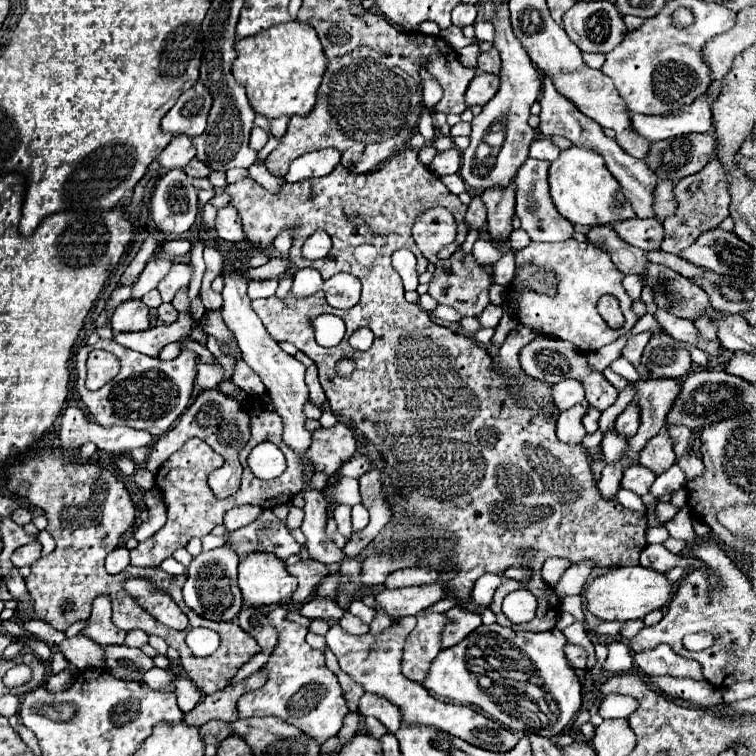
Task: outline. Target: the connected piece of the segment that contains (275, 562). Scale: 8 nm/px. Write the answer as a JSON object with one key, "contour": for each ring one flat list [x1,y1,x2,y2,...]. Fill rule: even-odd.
{"contour":[[252,552,252,554,244,556,240,560,238,572,240,572,238,584,240,584,240,590,242,590,244,602,248,606,270,606,270,604,290,600,296,586,298,586,298,580,286,570,286,564,280,558,276,558,274,554,268,554,268,552]]}

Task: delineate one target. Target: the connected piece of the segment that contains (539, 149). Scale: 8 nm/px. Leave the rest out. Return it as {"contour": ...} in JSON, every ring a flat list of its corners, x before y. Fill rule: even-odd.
{"contour":[[538,138,530,144,530,158,536,158,536,160,546,160,546,162,552,162,554,160,554,144,548,140,548,138]]}

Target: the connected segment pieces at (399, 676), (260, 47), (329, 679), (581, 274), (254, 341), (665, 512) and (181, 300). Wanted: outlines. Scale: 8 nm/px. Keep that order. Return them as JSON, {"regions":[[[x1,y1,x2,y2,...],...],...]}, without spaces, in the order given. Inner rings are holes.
{"regions":[[[402,616,402,618,392,620,388,630,384,630,376,636,370,632,364,636,352,636,352,634,344,632,338,624,332,624,326,634,326,644,336,654,340,668,346,674,350,674,358,684,362,684,366,692,384,696,390,702,400,706,404,724,430,724,430,726,448,730,448,734,458,736,478,748,492,750,492,752,512,750,518,744,518,736,514,732,510,732,508,728,500,726,498,722,486,718,484,714,480,714,478,710,474,710,470,706,452,704,452,702,434,698,422,684,412,682,402,674,402,668,400,668,402,650,404,650,404,642,406,642,408,634,414,630,414,626,416,626,414,616]],[[300,22,278,24,256,36,238,40,236,52,238,58,232,64,232,74,246,88,250,106,256,114,278,118,282,114,306,116,312,112,316,92,328,64,314,28]],[[276,606,270,612,270,622,278,630,278,644,268,664,264,666,264,670,268,672,268,682,260,690,244,694,238,700,238,712,240,718,278,716,298,726,316,742,324,742,338,734,344,724,344,716,348,714,348,706,336,674,330,672,324,664,324,652,314,650,306,644,304,638,308,634,308,628,286,620,286,614,288,610,282,606]],[[574,238,566,242,554,242,554,244,530,242,530,246,516,252,516,266,532,266,532,264,556,272,558,294,550,298,524,288,518,298,518,318,522,324,534,326,544,334,574,342,574,346,578,346,582,352,596,352,602,346,612,344,620,336,628,334,638,322,638,316,632,312,632,298,626,294,622,286,624,274,614,266,610,254,602,252,590,242,578,242],[604,292,610,292,620,302,622,314,626,318,626,324,620,330,608,328,604,318,596,310,596,302,600,300,600,296,604,296]],[[242,262,234,264,230,272,224,274,224,290,222,290,222,320,228,326,228,330,234,334,240,350,242,350,242,358,244,362,260,376,260,380,264,382,274,410,276,414,282,418,284,424,284,442,298,454,298,458,306,458,306,450,312,444,312,432,308,432,304,428,306,416,304,416,304,404,308,402,308,386,304,382,304,374,306,374,306,366,302,366,294,356,282,352,282,348,278,346,278,342,274,342,274,338,268,334,268,330,264,328,262,320,258,318,258,314,252,310,250,300,246,298,246,276,242,274,244,266]],[[660,502,660,504,656,506,656,518,658,518,660,524,666,524,666,522,670,522,670,520,676,516,678,510,680,510,680,508,676,508,676,506,668,504,668,502]],[[188,286,178,290,178,294,174,296,172,300,172,306,178,310,178,312,188,312,190,310,190,298,188,298]]]}

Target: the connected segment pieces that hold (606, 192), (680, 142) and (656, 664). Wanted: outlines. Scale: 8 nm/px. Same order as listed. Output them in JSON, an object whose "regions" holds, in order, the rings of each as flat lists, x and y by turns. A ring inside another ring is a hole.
{"regions":[[[572,146,560,152,558,160,550,164,548,180,550,180,550,194,558,212,574,224,602,226,620,220,630,220,636,216,628,198,622,194,618,180,612,178,604,160,594,150]],[[684,134,682,138,654,142,646,164,658,180,678,182,700,172,712,160,714,148,716,140,712,134]],[[658,646,654,650,634,654,634,662,648,674,648,676,680,676,680,678,702,678,702,670,694,660,688,658,678,658,670,650,670,646]]]}

